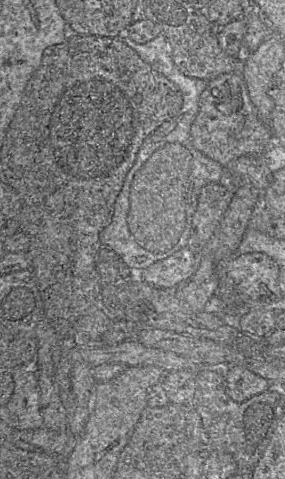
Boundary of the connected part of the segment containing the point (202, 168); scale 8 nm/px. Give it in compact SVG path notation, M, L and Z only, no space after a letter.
M162 33L143 44L136 43L129 36L126 36L122 41L154 70L175 83L183 96L180 112L164 122L143 141L116 199L111 223L100 232L101 244L113 249L133 272L139 273L188 245L199 193L205 185L221 181L224 176L224 167L198 151L191 141L191 126L199 112L200 96L209 81L186 76L177 68L170 53L169 42Z

